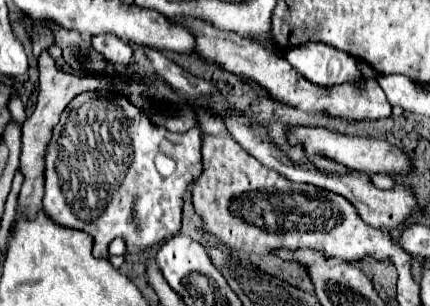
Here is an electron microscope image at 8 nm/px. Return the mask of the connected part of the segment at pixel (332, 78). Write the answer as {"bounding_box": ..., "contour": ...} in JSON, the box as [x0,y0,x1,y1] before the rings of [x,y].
{"bounding_box":[285,42,361,86],"contour":[[[309,42],[307,46],[295,46],[287,50],[285,58],[305,76],[307,80],[319,84],[319,86],[333,86],[333,84],[343,84],[361,78],[357,70],[357,60],[351,58],[351,54],[343,54],[341,50],[335,50],[333,46],[327,46],[323,42]]]}

